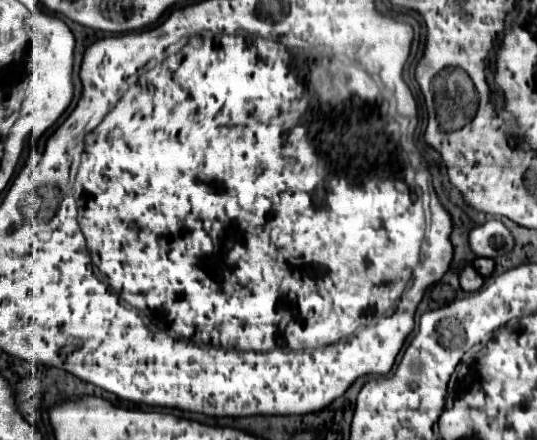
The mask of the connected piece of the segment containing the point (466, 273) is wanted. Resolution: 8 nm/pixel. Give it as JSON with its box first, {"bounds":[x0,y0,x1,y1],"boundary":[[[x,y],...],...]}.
{"bounds":[460,266,484,292],"boundary":[[[466,266],[462,270],[462,274],[460,274],[460,286],[462,286],[464,292],[474,292],[482,284],[484,284],[484,278],[482,278],[482,274],[474,266]]]}

